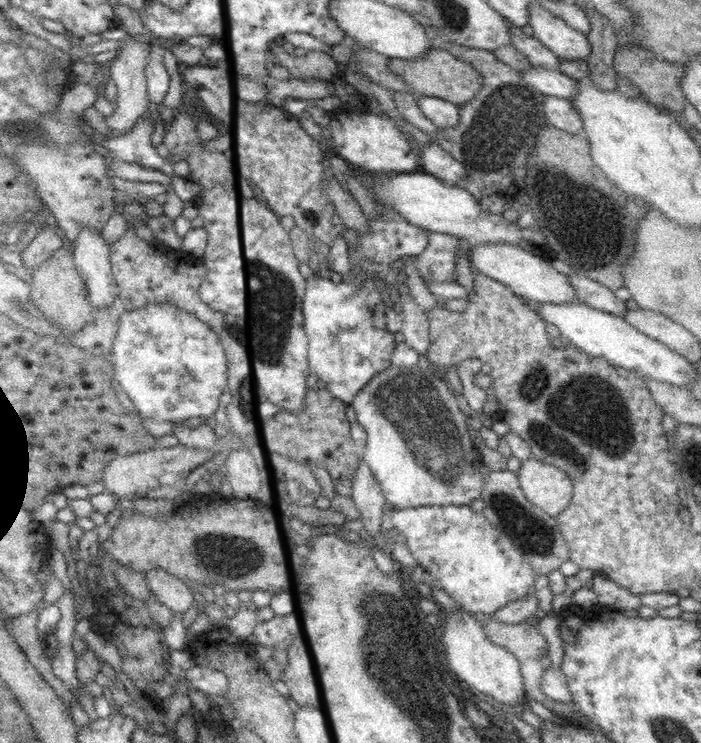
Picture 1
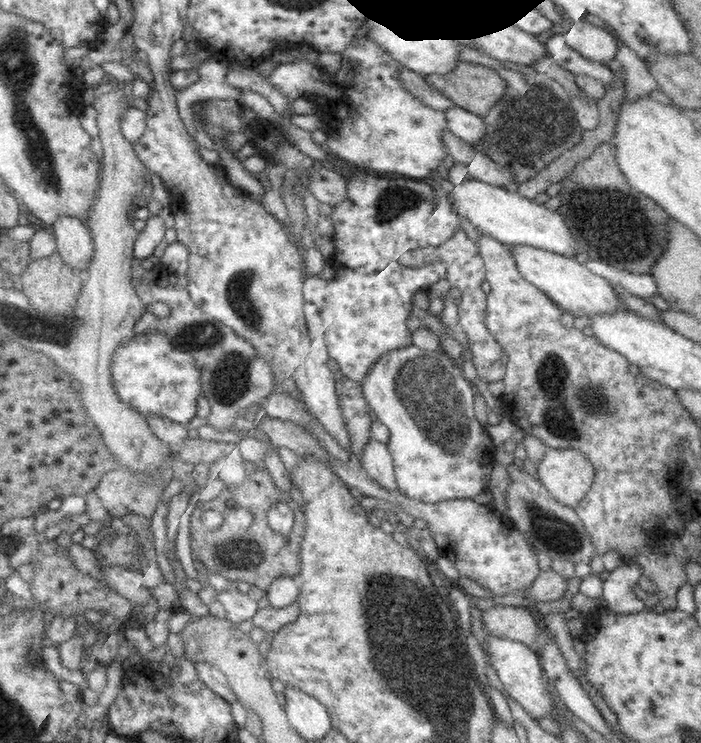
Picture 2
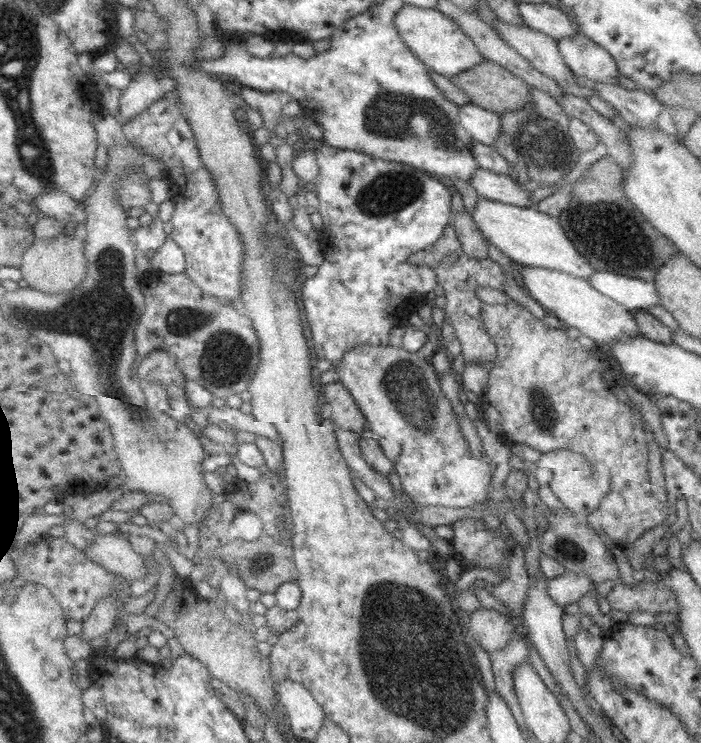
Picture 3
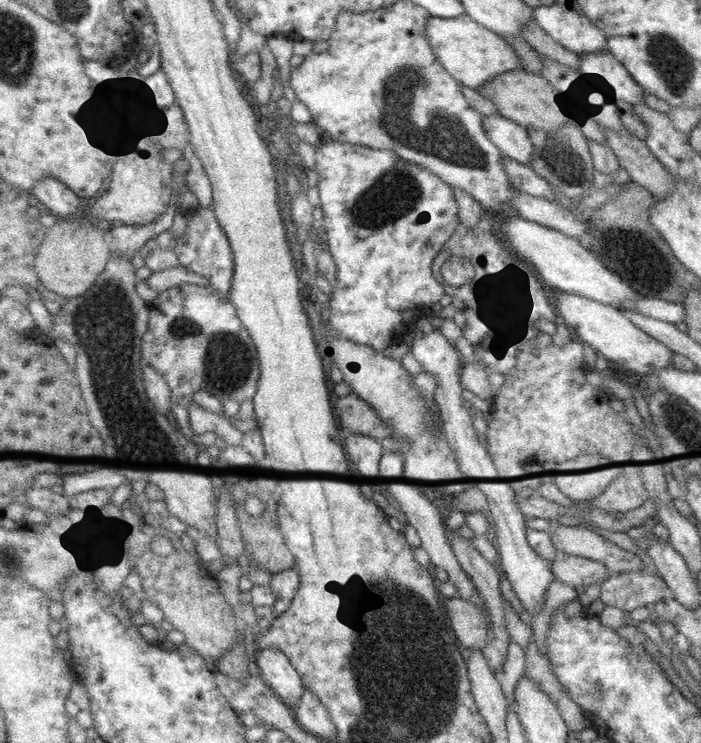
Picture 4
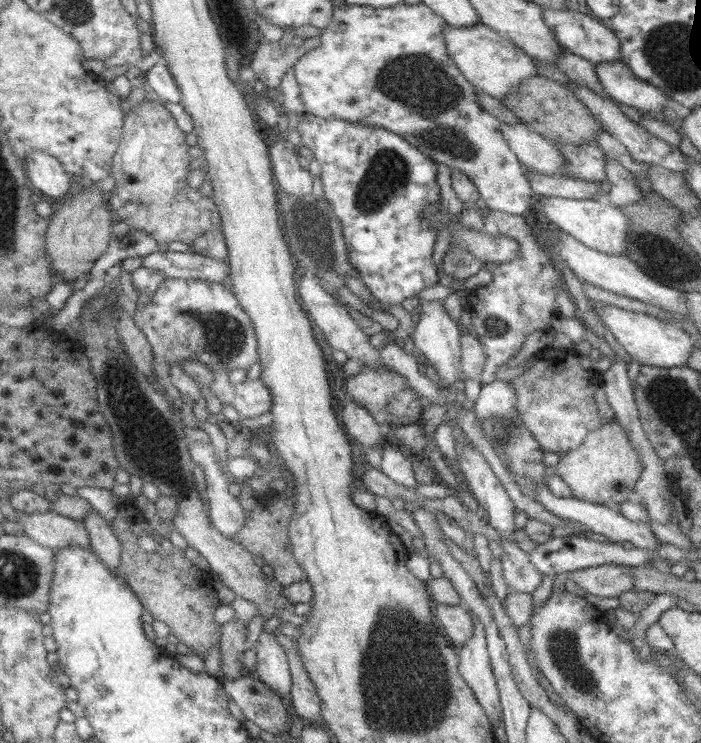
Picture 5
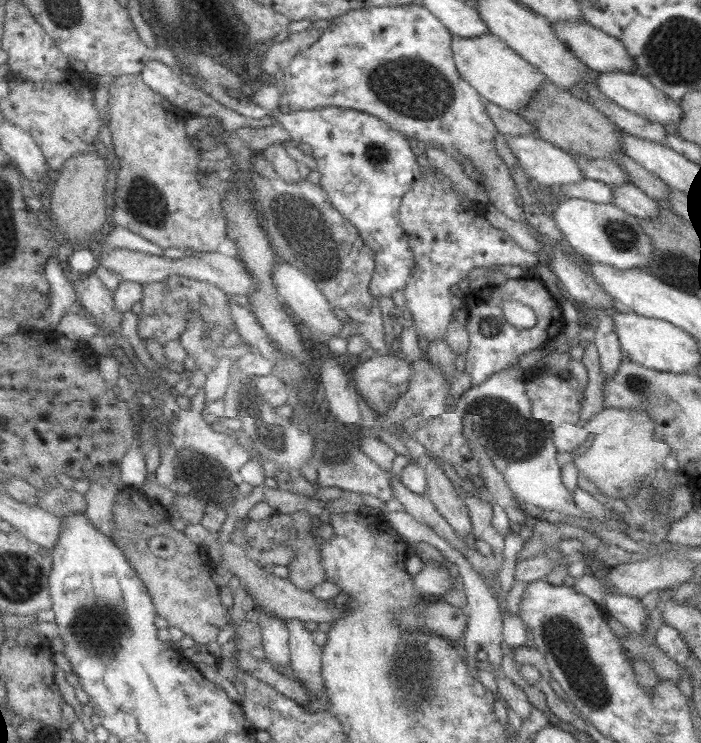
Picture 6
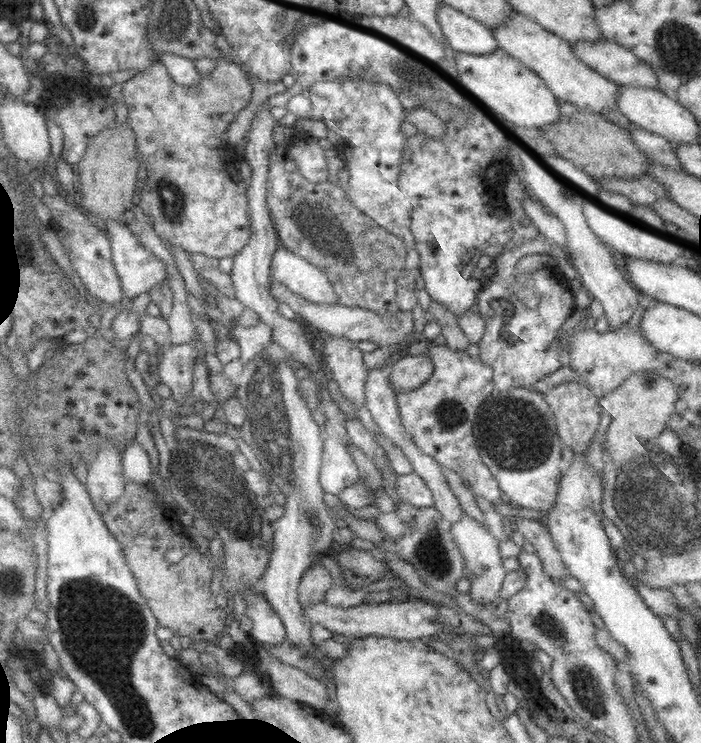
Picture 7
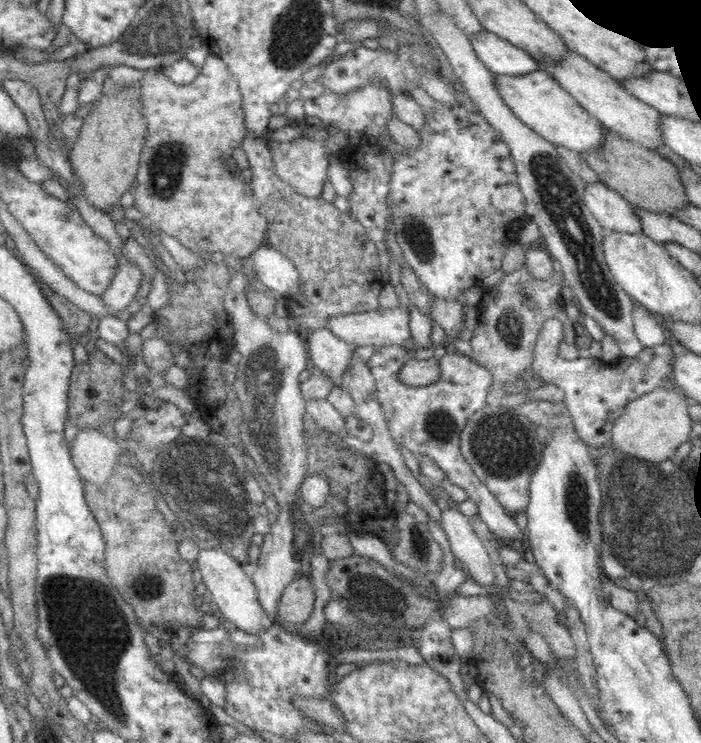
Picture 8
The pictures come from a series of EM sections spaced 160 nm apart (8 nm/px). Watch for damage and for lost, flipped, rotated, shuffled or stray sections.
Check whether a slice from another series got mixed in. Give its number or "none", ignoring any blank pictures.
none

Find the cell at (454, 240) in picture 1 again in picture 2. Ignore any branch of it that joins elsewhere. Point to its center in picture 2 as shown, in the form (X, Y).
(465, 272)

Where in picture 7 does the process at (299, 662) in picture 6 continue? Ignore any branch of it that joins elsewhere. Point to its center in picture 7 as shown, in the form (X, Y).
(278, 429)

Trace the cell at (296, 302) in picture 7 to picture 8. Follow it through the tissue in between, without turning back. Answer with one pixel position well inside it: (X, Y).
(379, 328)

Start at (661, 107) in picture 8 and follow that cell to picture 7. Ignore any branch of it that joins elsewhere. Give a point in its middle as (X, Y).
(606, 57)

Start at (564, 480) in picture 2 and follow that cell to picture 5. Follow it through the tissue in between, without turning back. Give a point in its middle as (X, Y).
(602, 471)

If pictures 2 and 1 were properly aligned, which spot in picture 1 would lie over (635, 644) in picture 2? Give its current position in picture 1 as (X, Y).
(626, 652)

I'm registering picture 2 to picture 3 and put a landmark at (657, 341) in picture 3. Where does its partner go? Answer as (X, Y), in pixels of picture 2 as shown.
(671, 335)

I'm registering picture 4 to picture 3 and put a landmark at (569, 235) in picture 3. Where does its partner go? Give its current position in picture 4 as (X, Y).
(577, 247)

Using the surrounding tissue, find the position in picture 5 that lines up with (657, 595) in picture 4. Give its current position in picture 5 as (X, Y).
(657, 605)

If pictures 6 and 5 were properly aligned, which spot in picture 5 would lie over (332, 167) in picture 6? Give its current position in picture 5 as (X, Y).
(341, 168)

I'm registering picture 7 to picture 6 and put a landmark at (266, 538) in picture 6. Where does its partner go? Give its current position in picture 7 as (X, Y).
(266, 543)

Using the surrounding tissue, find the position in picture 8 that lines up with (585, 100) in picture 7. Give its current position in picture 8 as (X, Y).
(605, 114)

